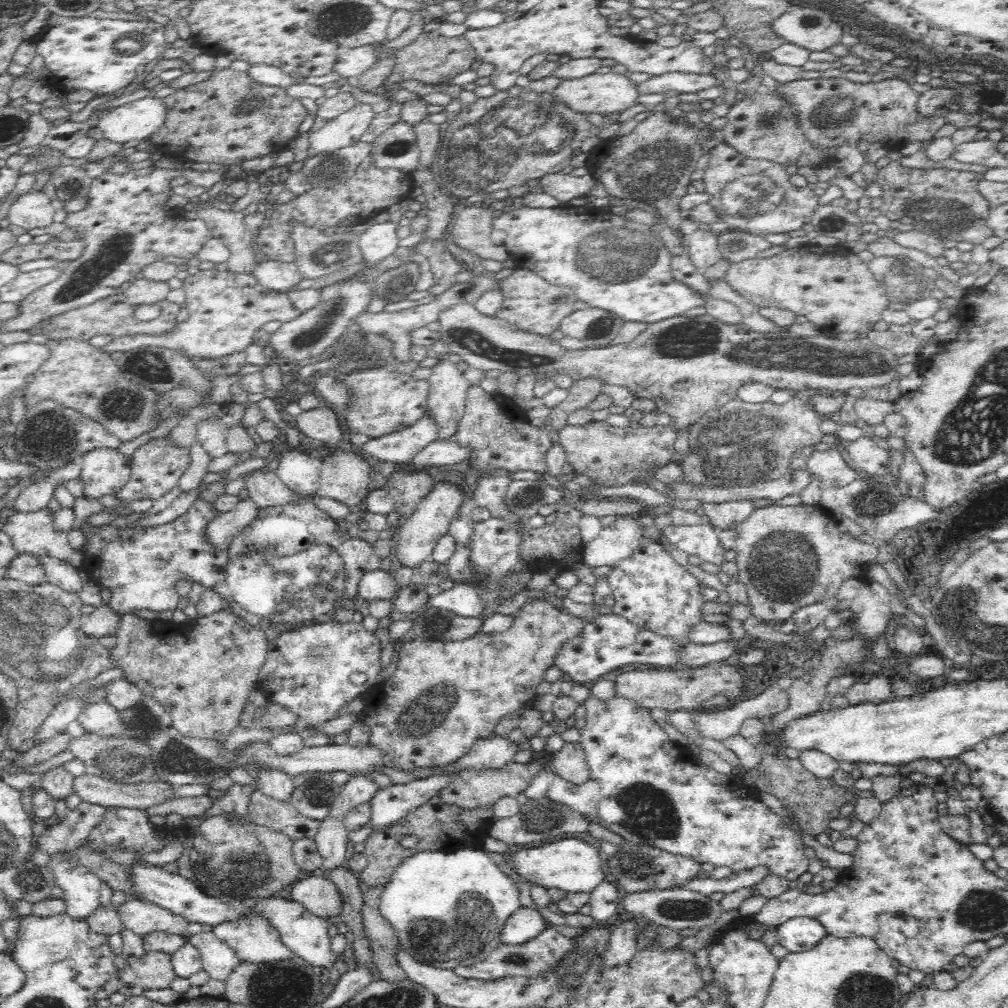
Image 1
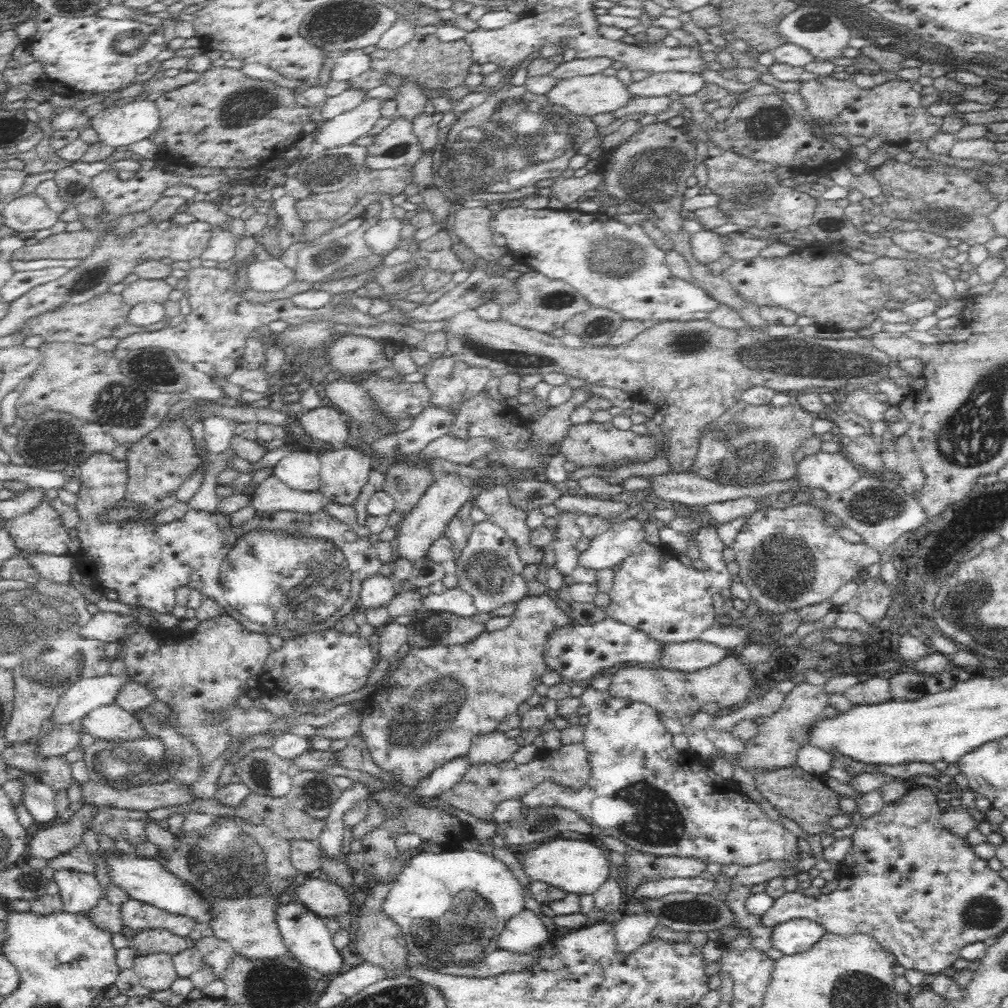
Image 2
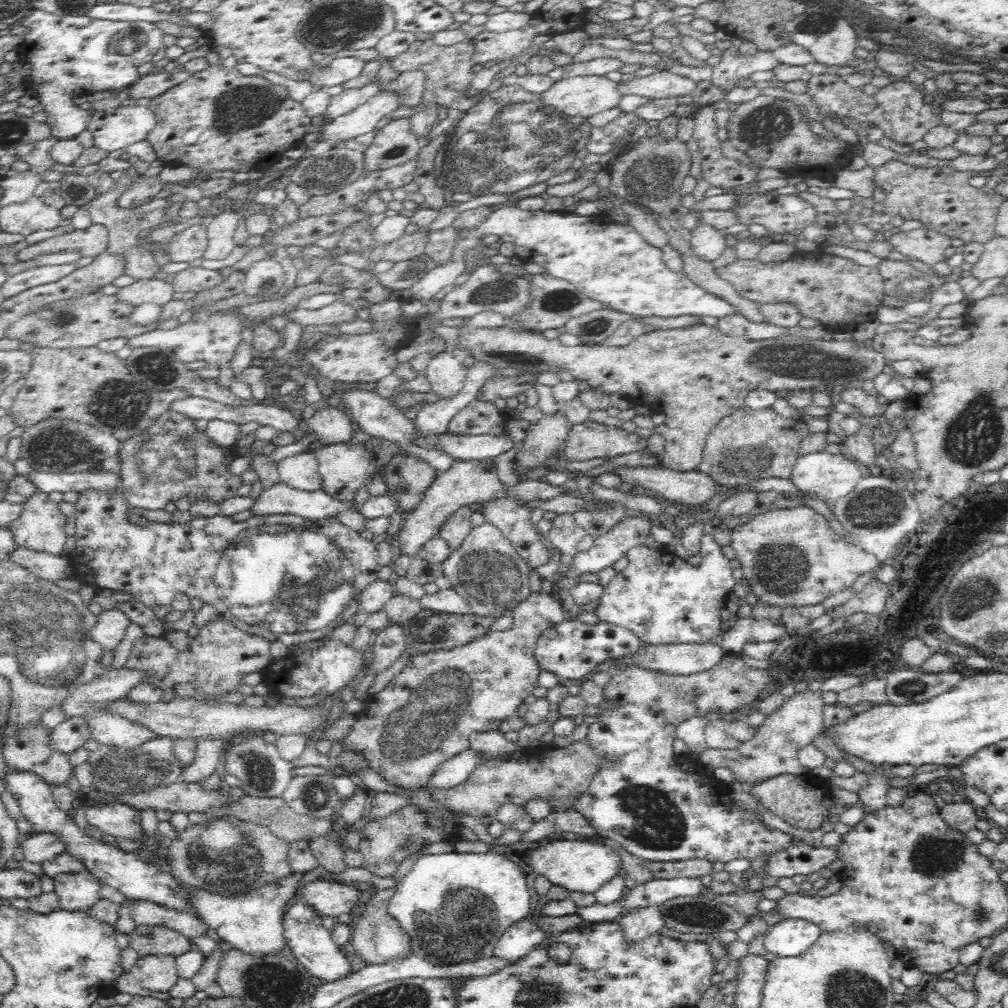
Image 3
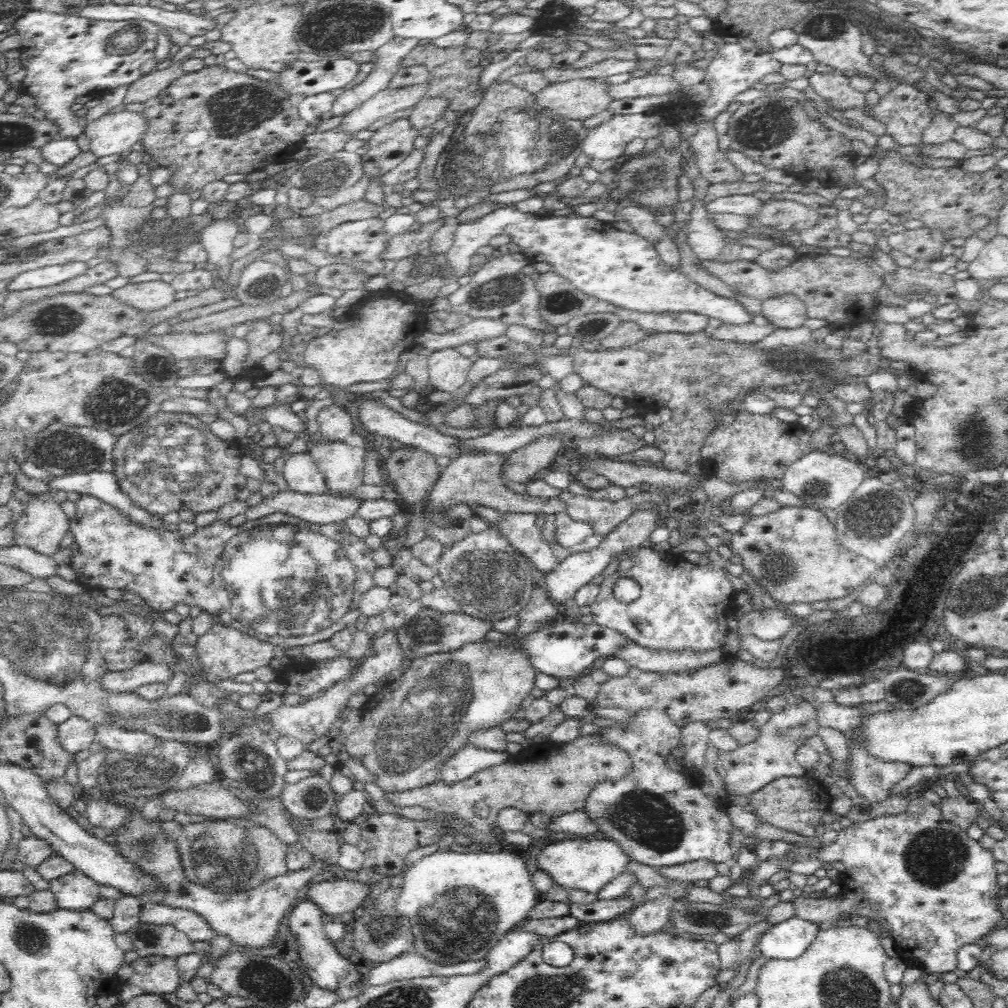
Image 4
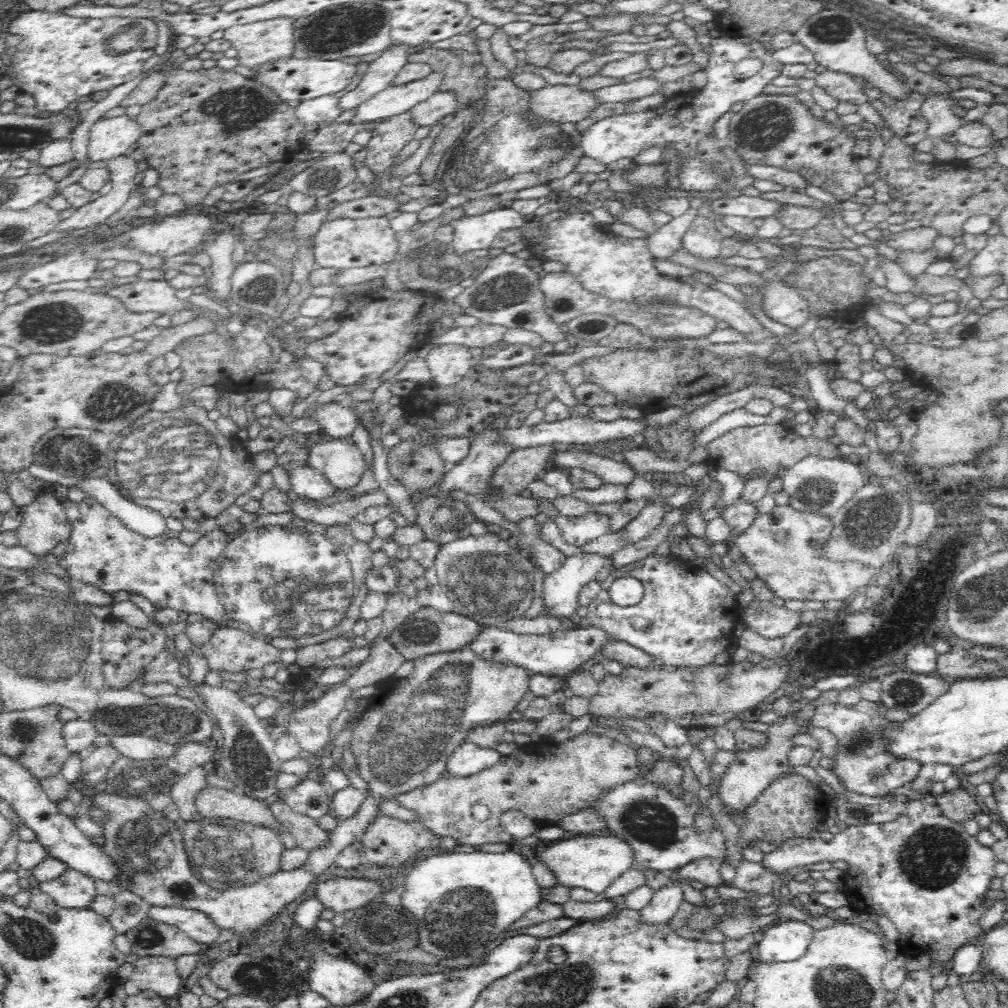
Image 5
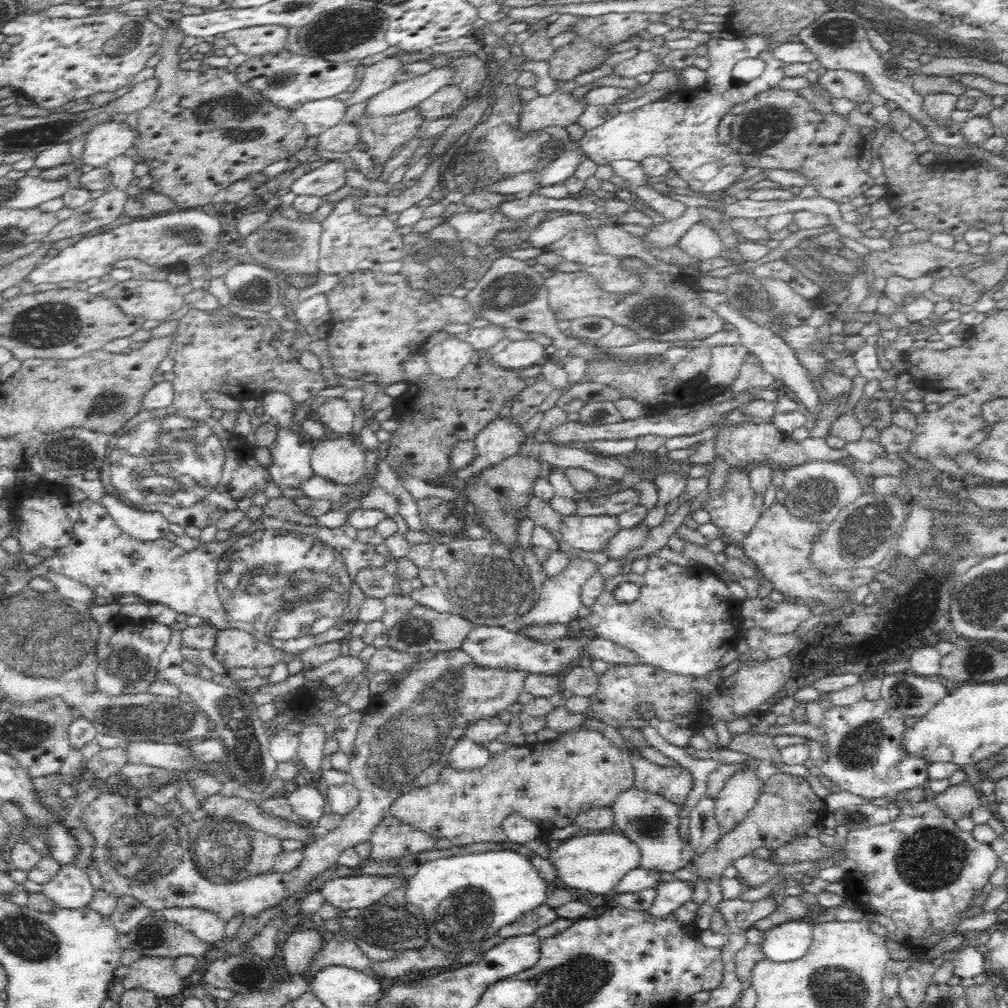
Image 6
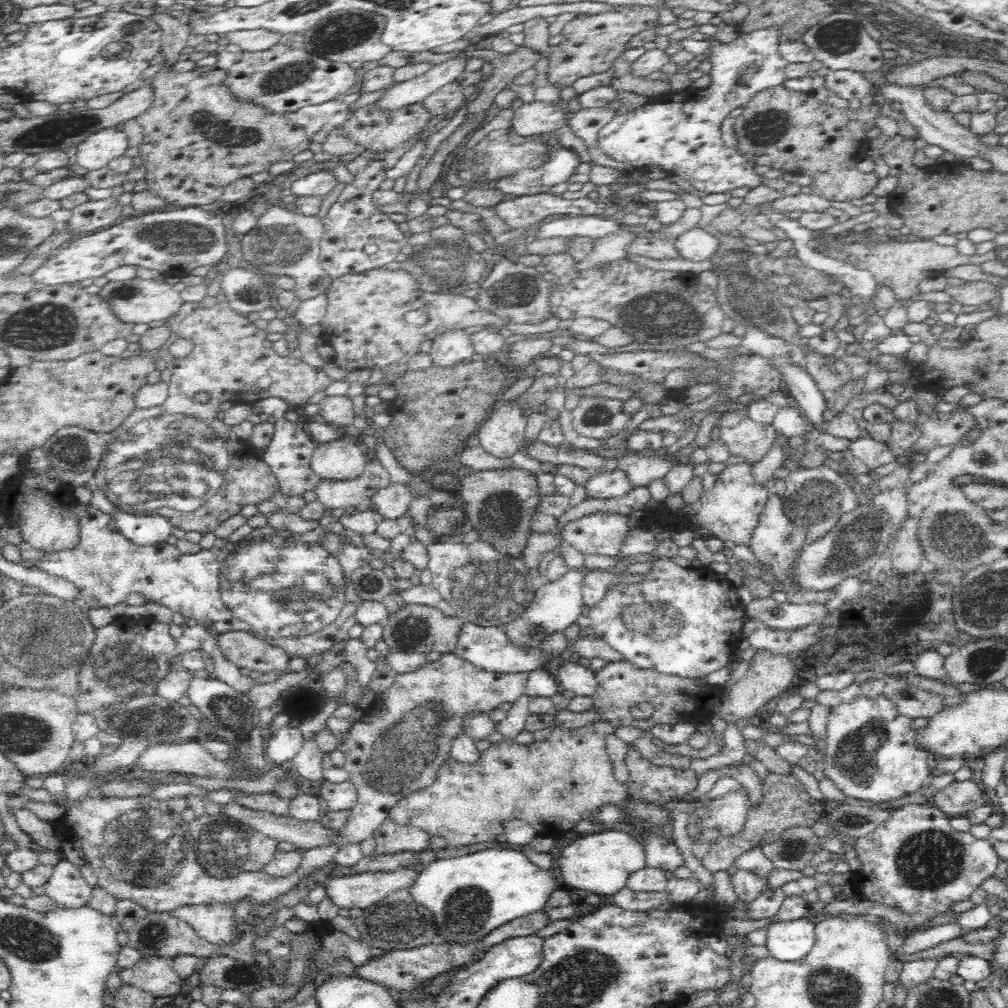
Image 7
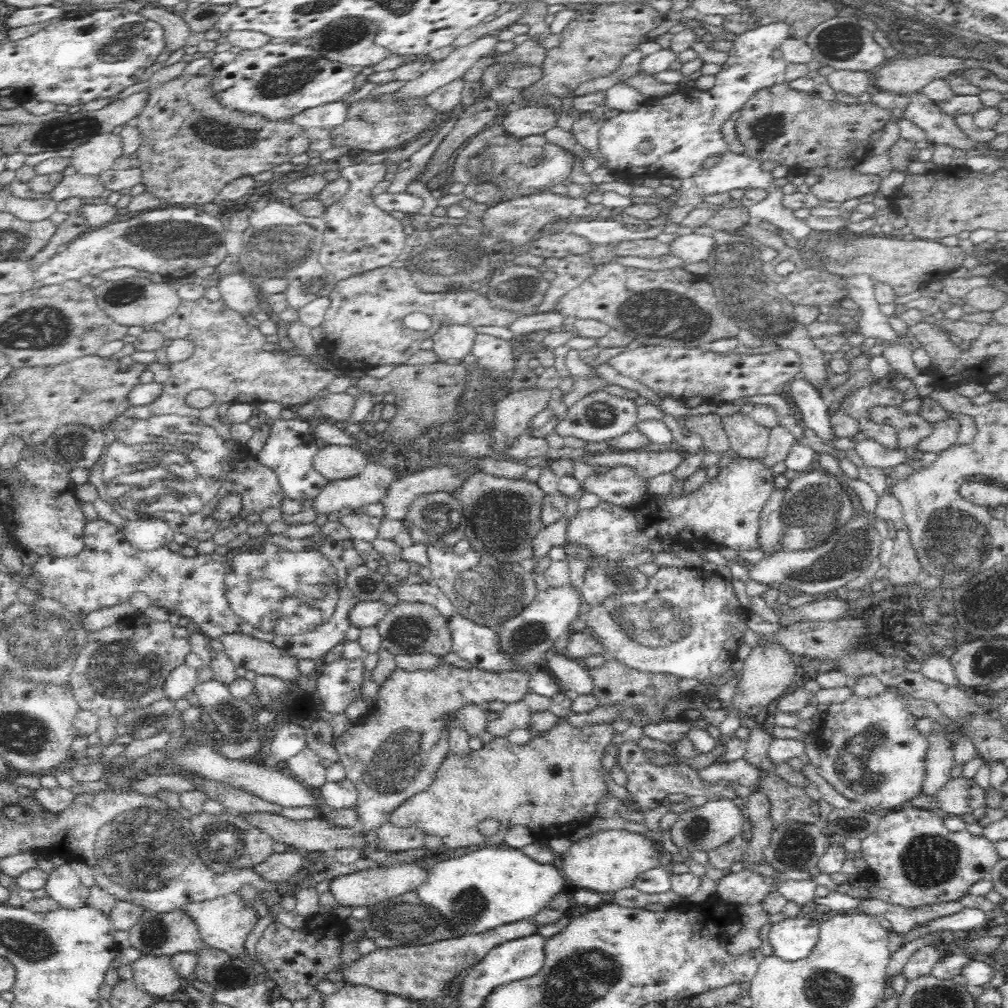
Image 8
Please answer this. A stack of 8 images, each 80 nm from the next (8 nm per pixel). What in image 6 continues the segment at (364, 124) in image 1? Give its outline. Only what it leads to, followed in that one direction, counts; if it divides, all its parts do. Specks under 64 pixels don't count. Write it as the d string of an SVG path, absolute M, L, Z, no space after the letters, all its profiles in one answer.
M441 66L422 76L401 83L395 82L390 88L368 99L365 111L373 117L404 112L430 98L439 88L448 85L452 76L454 67Z

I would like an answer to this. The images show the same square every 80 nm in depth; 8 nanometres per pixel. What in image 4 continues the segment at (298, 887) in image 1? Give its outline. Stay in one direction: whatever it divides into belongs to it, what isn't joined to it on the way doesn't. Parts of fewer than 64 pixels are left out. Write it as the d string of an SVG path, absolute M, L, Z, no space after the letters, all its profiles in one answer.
M336 879L310 884L305 892L306 900L318 905L323 913L340 916L356 910L370 894L370 886L359 881Z

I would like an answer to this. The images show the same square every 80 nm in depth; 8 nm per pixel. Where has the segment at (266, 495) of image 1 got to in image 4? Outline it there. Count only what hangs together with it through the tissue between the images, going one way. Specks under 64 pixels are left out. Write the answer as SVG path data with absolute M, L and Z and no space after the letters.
M289 488L276 492L272 496L245 510L247 520L256 520L263 516L283 512L312 524L328 524L345 521L357 514L362 500L356 497L336 497L332 494L300 494Z

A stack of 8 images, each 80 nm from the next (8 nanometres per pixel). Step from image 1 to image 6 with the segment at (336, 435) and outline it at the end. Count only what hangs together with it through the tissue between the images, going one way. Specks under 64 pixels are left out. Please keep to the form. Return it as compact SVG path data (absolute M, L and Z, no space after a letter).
M341 397L326 398L323 403L311 414L320 421L327 430L334 434L347 436L352 432L354 411Z

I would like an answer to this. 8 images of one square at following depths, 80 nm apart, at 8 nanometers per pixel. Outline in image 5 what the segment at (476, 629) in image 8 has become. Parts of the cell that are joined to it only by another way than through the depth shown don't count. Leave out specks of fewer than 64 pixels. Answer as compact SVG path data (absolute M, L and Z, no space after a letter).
M484 627L482 632L468 643L468 647L485 660L517 664L527 668L531 674L567 679L568 672L582 666L598 650L602 651L610 640L610 633L600 630L599 627L556 630L555 633L548 634L517 634L505 627Z

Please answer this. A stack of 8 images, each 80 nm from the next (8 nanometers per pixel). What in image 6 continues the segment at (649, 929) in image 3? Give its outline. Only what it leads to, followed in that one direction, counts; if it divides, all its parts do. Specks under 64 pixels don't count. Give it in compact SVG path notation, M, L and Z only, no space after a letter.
M675 879L669 882L662 882L656 888L656 892L655 899L648 911L654 917L661 919L668 916L679 906L682 906L684 902L692 900L694 889L686 881Z

